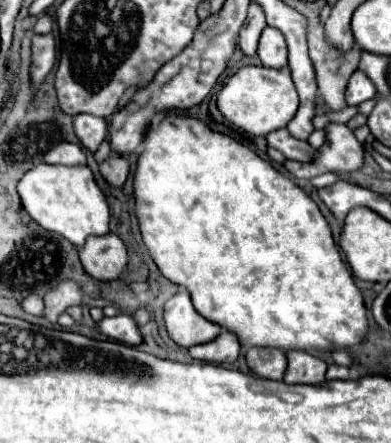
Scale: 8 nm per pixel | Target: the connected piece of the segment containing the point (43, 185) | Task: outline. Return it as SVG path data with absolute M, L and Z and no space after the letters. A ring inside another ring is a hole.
M37 165L23 175L17 191L25 211L33 221L37 221L45 231L69 239L69 243L79 249L85 245L87 237L109 233L109 205L89 167Z

